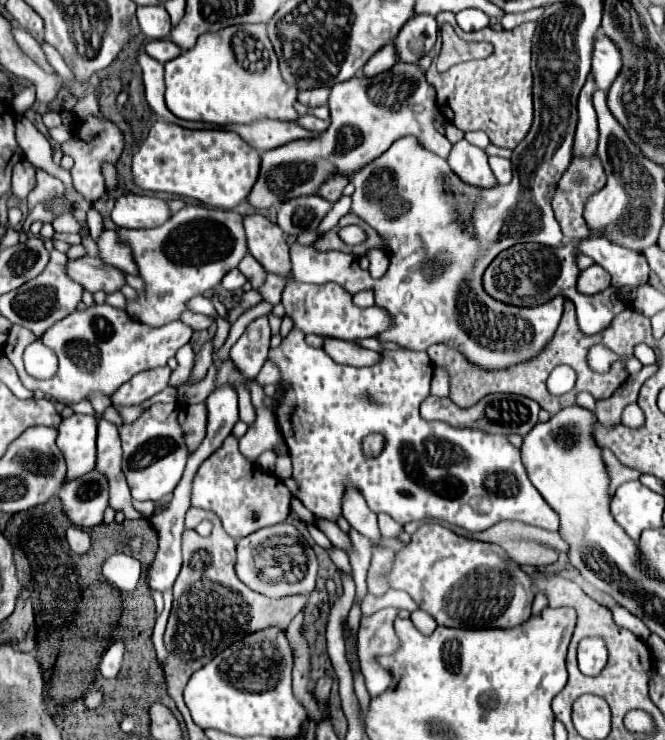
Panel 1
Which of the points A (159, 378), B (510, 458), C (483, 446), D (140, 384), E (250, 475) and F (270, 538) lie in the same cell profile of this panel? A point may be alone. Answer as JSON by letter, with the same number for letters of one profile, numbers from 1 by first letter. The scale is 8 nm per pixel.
{"A":1,"B":2,"C":2,"D":1,"E":3,"F":4}

